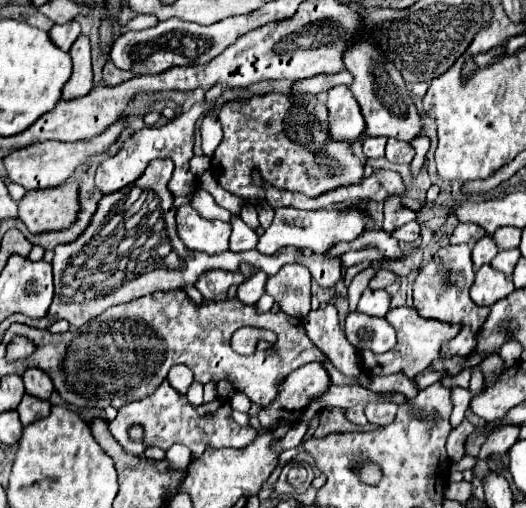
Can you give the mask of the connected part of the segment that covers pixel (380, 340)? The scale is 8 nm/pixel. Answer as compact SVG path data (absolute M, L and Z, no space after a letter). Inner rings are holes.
M350 312L346 318L346 338L350 340L350 344L358 350L372 350L376 354L380 352L388 352L390 348L394 348L396 344L396 332L394 328L390 328L388 320L384 318L370 318L362 312Z

